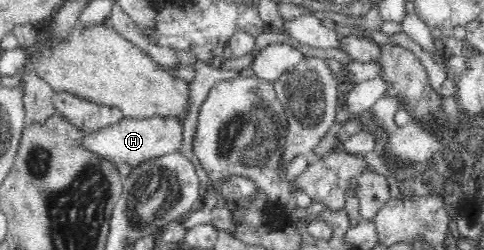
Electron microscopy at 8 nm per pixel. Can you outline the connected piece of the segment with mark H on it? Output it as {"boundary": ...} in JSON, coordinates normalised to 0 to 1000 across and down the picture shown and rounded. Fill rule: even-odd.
{"boundary":[[[335,460],[316,464],[304,476],[267,476],[225,508],[211,512],[198,528],[180,532],[174,552],[174,580],[227,640],[233,652],[254,648],[271,668],[285,664],[310,632],[333,628],[343,616],[357,616],[376,592],[380,560],[380,480],[384,464]]]}

